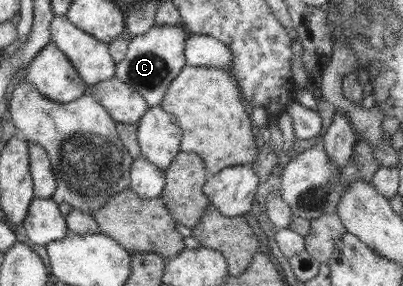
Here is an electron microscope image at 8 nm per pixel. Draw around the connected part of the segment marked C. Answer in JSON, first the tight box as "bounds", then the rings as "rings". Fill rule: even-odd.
{"bounds":[115,23,186,107],"rings":[[[156,23],[141,35],[129,36],[124,62],[117,64],[115,77],[138,92],[149,107],[159,107],[166,96],[170,84],[186,66],[184,56],[186,32],[180,25],[160,25]]]}

